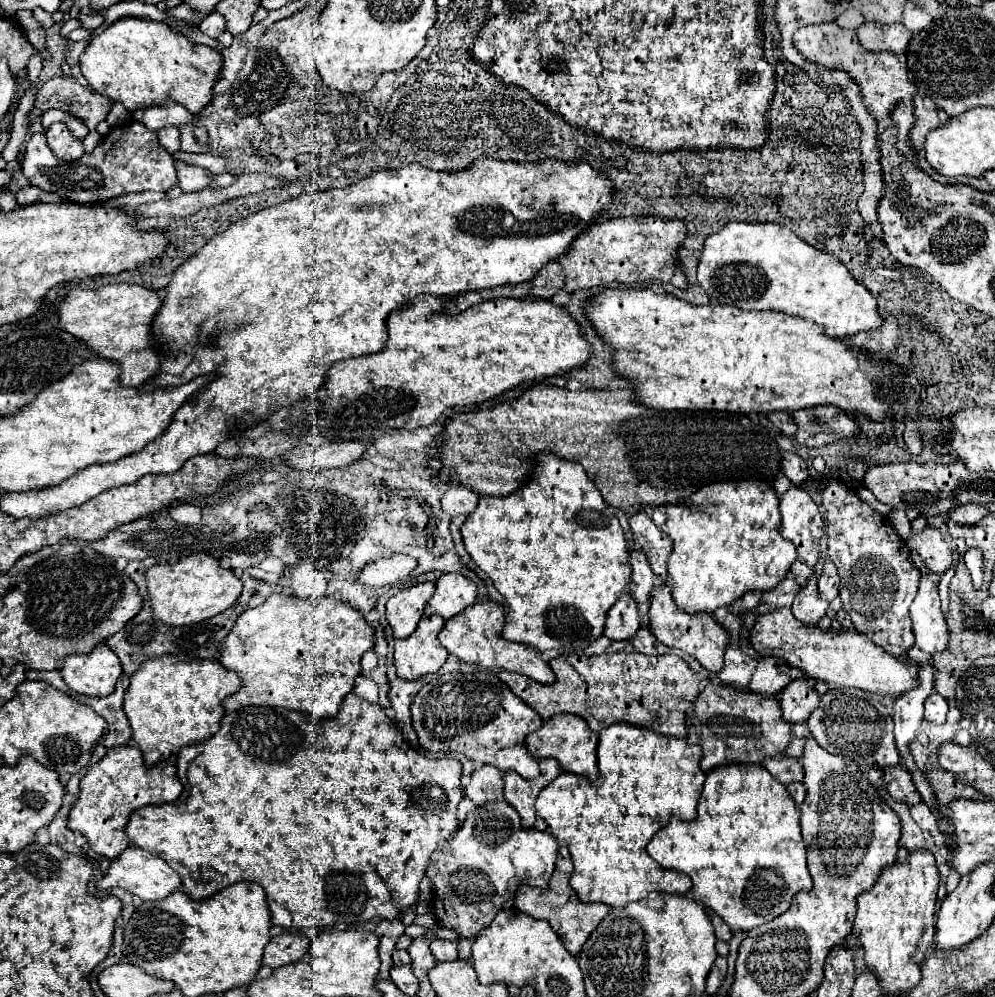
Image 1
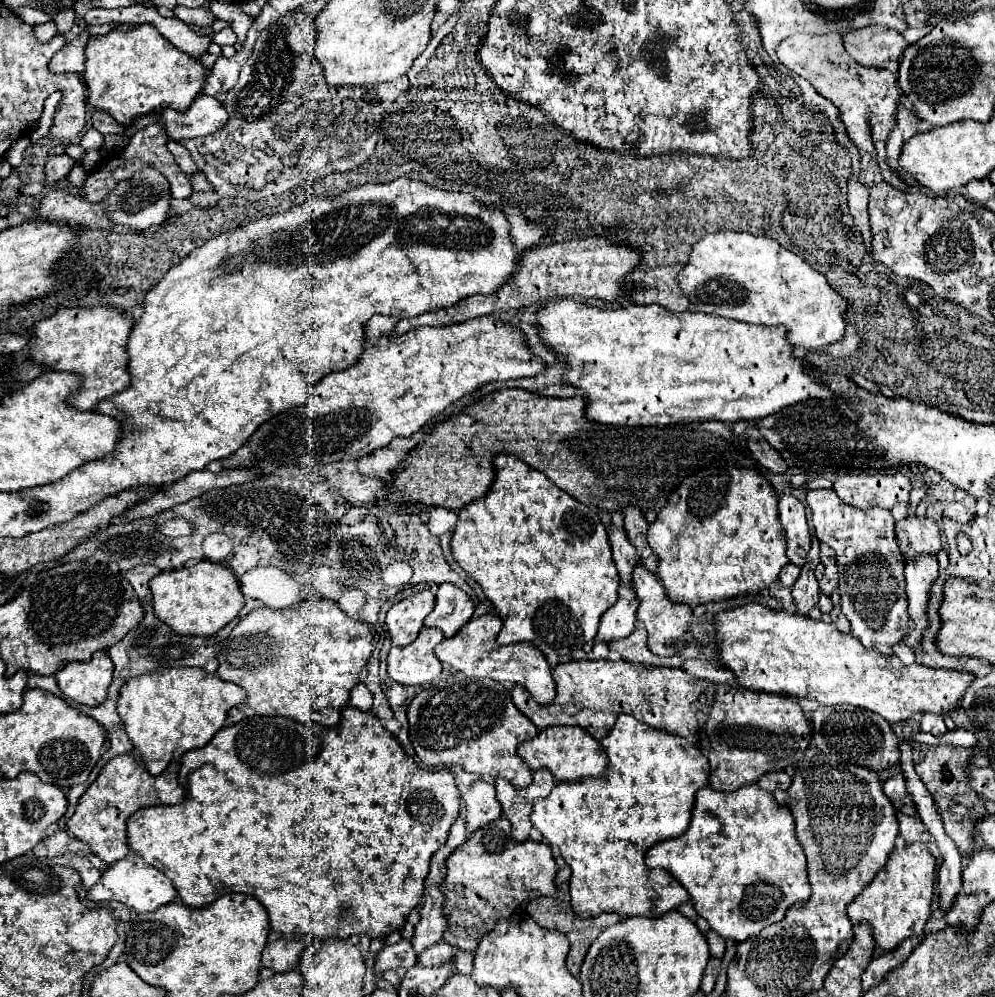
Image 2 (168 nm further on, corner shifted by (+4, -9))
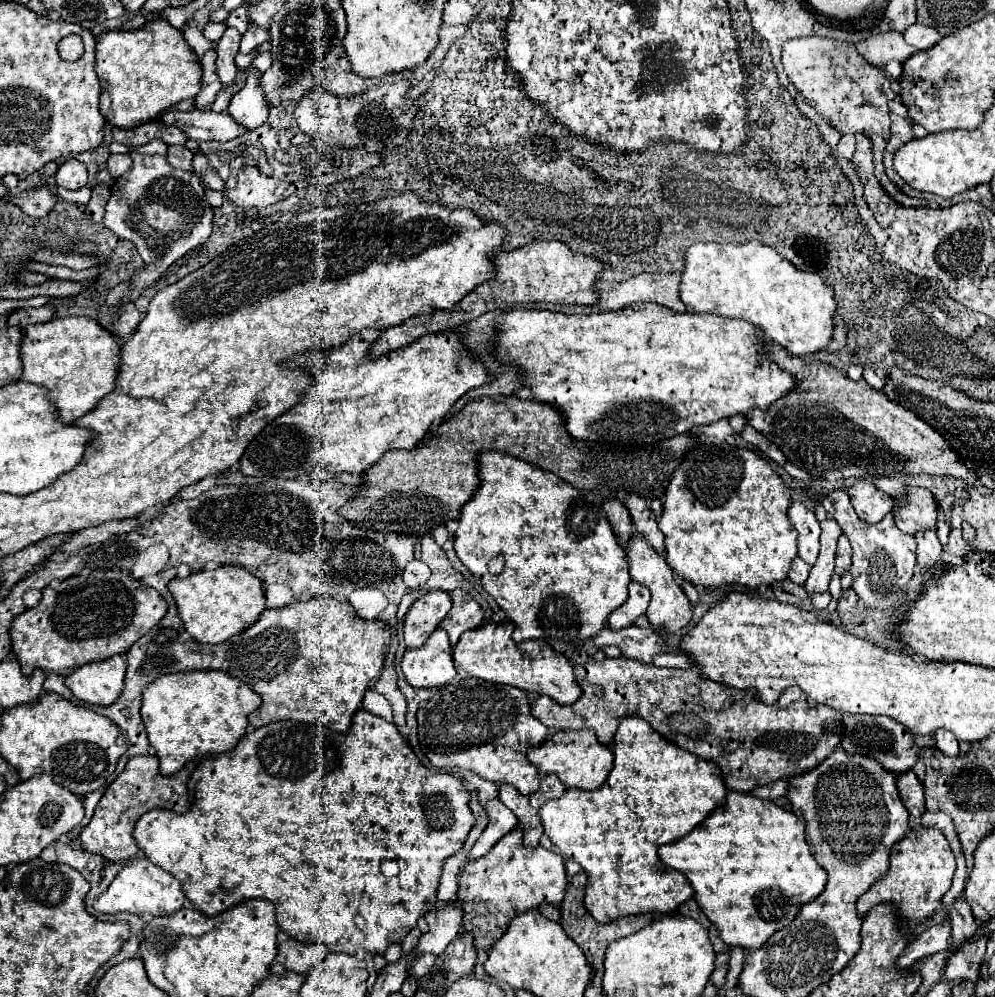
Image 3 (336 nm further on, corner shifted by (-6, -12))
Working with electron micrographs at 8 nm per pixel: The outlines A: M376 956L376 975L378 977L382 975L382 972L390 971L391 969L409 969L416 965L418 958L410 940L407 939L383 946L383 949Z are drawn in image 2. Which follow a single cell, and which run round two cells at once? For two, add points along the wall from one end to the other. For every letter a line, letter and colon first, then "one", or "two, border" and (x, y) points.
A: one

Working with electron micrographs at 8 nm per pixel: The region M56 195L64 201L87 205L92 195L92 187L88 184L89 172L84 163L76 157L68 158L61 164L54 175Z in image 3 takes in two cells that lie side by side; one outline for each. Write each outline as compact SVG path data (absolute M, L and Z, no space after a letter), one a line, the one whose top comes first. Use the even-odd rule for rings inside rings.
M74 157L66 159L54 177L57 186L75 190L88 184L89 172L84 163Z
M90 184L84 185L81 189L70 189L67 190L64 187L57 186L56 195L62 198L64 201L72 202L75 204L84 204L87 205L92 195L92 188Z

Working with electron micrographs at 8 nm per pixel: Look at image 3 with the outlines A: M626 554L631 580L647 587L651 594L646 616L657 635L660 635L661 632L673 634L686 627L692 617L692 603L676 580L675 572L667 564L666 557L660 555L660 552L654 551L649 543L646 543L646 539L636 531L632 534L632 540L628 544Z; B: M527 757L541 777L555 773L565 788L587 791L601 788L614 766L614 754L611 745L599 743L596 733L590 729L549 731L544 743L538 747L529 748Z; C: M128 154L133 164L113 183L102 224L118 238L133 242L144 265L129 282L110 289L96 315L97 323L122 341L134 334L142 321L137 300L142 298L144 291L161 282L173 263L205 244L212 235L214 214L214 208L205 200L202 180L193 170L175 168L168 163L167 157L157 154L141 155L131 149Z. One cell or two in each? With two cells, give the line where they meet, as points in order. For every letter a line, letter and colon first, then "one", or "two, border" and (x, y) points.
A: one
B: one
C: one

